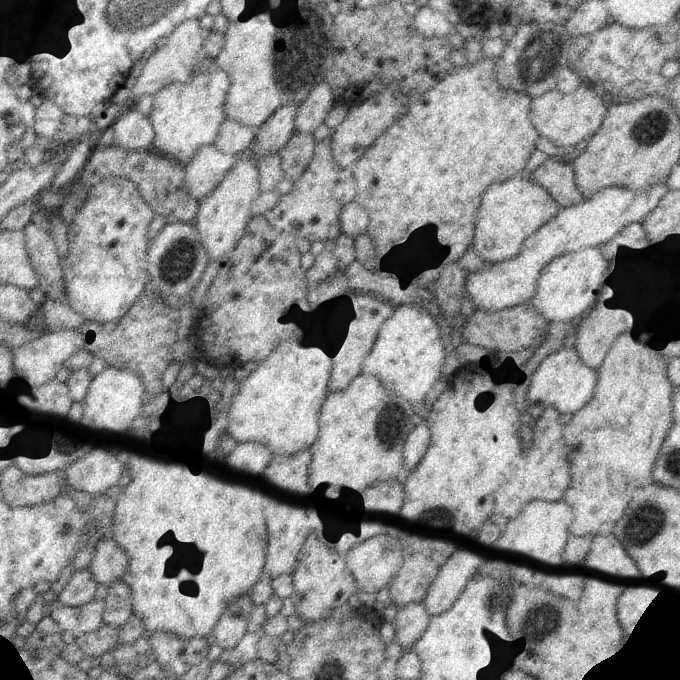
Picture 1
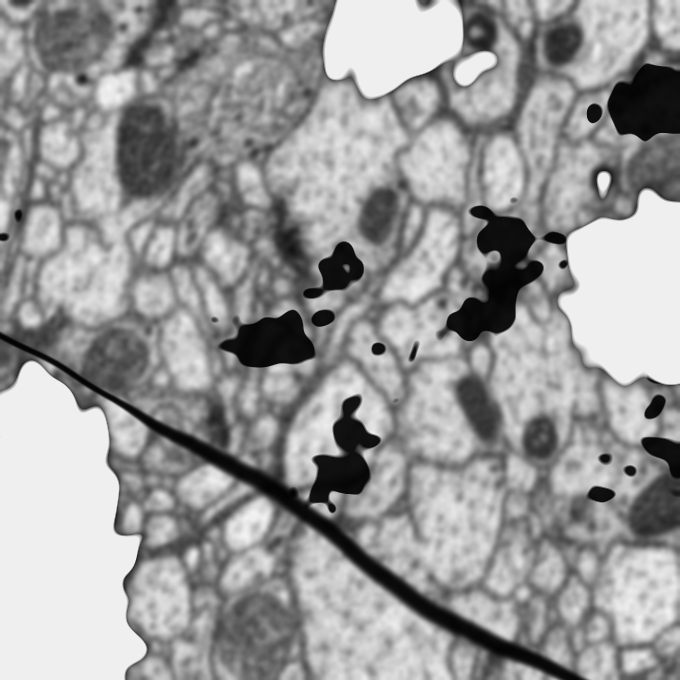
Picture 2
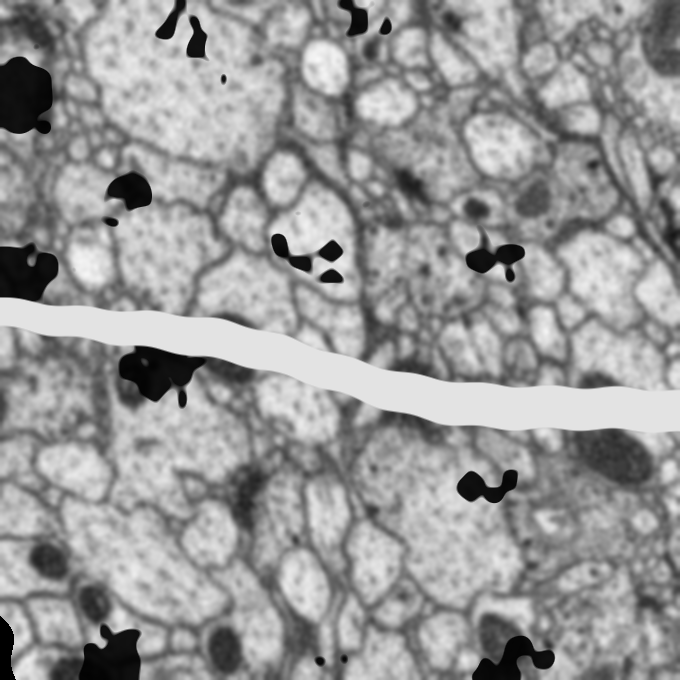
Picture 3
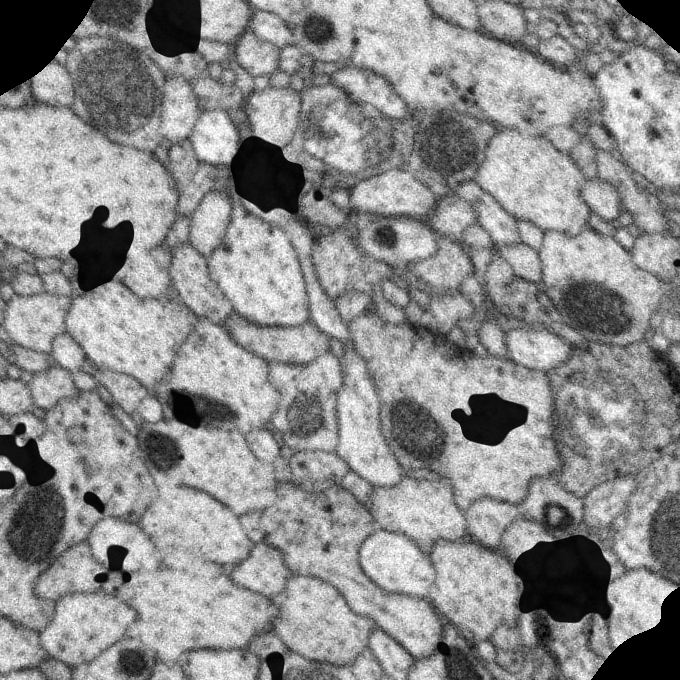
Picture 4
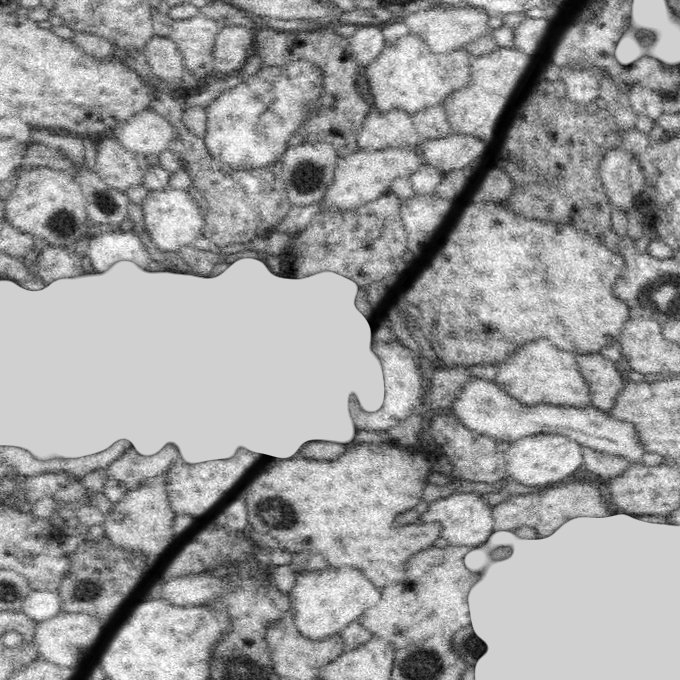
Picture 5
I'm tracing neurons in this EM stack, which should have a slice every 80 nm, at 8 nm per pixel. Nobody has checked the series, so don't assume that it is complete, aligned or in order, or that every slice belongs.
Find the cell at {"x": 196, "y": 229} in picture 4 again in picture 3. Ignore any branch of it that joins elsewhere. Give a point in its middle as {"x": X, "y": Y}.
{"x": 282, "y": 181}

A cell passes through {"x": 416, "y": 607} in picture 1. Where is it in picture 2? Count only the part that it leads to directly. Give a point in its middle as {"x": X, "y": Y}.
{"x": 574, "y": 603}

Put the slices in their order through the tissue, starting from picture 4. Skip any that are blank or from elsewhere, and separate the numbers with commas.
4, 2, 3, 5, 1

